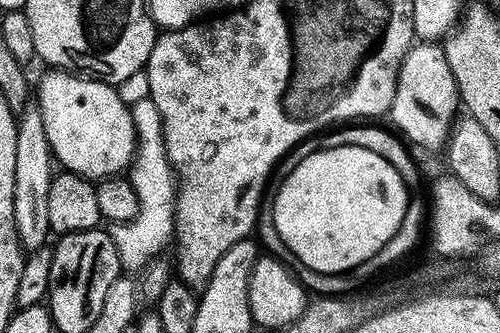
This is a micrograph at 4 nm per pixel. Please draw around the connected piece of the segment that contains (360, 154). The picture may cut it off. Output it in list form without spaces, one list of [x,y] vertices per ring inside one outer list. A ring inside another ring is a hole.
[[[337,146],[336,148],[320,148],[313,154],[304,156],[303,160],[290,169],[292,172],[283,180],[279,193],[275,196],[275,205],[271,208],[271,216],[275,219],[275,232],[283,239],[283,244],[292,253],[294,259],[305,262],[318,272],[348,272],[361,262],[373,258],[399,232],[401,222],[407,219],[409,207],[409,189],[381,158],[381,154],[373,154],[373,150],[365,150],[361,146]]]

